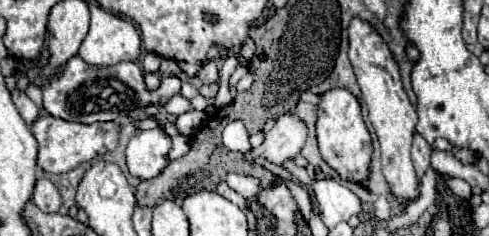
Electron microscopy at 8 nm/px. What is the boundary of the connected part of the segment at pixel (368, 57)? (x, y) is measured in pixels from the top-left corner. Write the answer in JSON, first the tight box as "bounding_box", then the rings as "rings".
{"bounding_box":[348,17,420,201],"rings":[[[354,17],[350,21],[348,43],[350,43],[348,57],[350,57],[352,69],[358,77],[362,97],[370,111],[370,121],[372,121],[378,141],[380,141],[384,177],[390,183],[390,189],[392,189],[392,195],[396,201],[416,199],[420,193],[418,193],[418,177],[414,173],[412,159],[410,159],[410,147],[412,147],[412,135],[414,135],[414,125],[416,125],[418,117],[402,87],[400,69],[398,69],[388,45],[380,37],[380,33],[368,21],[362,21],[360,17]]]}

